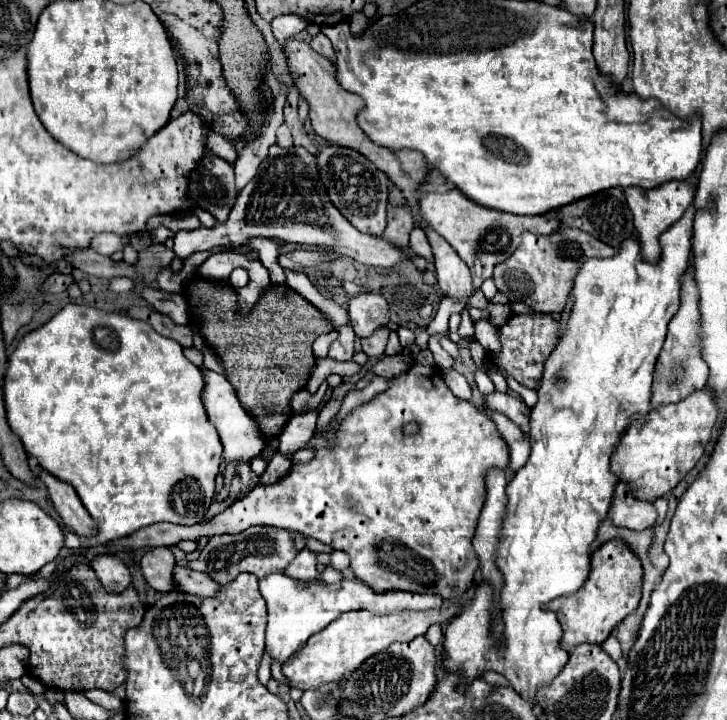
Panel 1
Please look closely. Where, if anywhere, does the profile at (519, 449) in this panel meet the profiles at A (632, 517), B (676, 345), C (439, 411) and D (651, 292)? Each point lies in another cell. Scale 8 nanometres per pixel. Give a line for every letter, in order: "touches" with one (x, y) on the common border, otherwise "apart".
A: apart
B: apart
C: touches (499, 435)
D: touches (527, 458)

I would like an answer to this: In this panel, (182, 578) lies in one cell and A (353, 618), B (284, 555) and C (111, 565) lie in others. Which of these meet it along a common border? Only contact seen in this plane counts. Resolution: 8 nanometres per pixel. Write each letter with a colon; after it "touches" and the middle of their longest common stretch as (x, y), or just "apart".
A: apart
B: touches (205, 573)
C: apart

